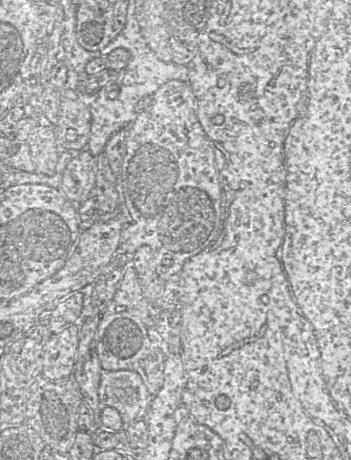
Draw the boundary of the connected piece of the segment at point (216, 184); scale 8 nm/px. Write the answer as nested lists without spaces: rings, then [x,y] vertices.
[[[171,80],[163,84],[151,98],[149,106],[136,114],[135,119],[127,129],[126,154],[122,164],[122,169],[117,177],[117,190],[120,194],[120,205],[127,211],[127,225],[121,232],[119,251],[130,255],[142,245],[148,245],[153,252],[156,262],[156,274],[165,279],[178,279],[185,263],[196,254],[206,249],[218,236],[222,221],[222,192],[216,169],[216,160],[213,145],[208,135],[202,129],[197,114],[195,96],[191,86],[187,82]]]

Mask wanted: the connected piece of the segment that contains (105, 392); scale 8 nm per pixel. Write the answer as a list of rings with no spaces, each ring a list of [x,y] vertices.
[[[133,370],[102,371],[98,396],[102,405],[119,412],[124,425],[144,419],[152,398]]]

